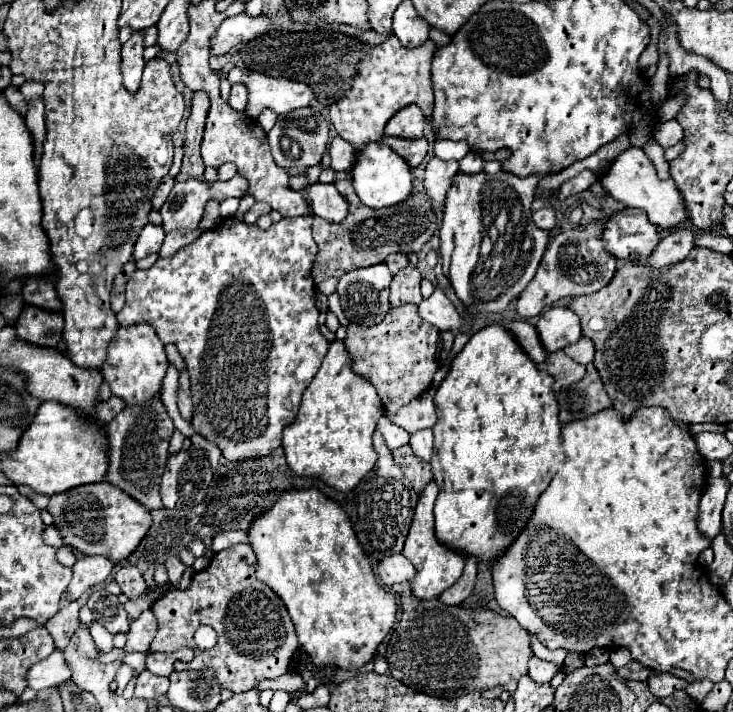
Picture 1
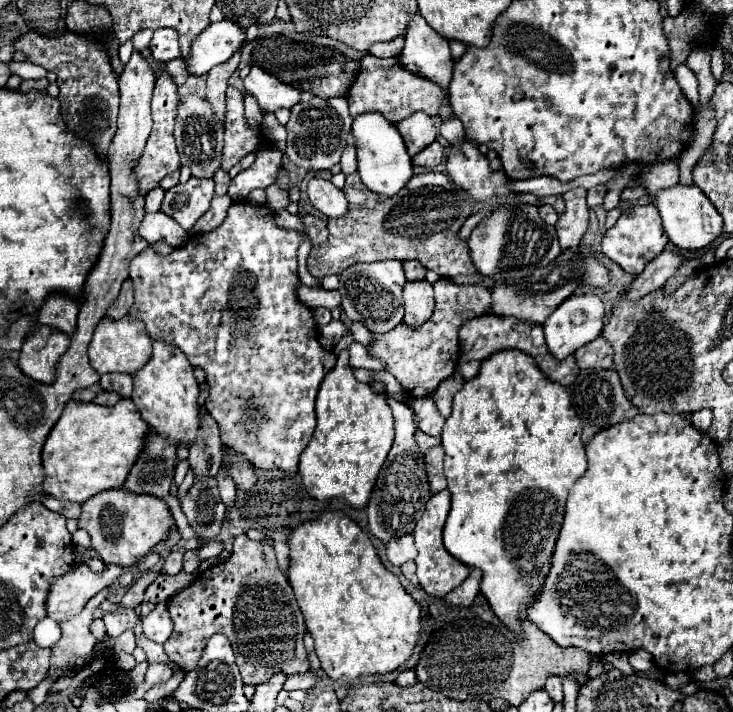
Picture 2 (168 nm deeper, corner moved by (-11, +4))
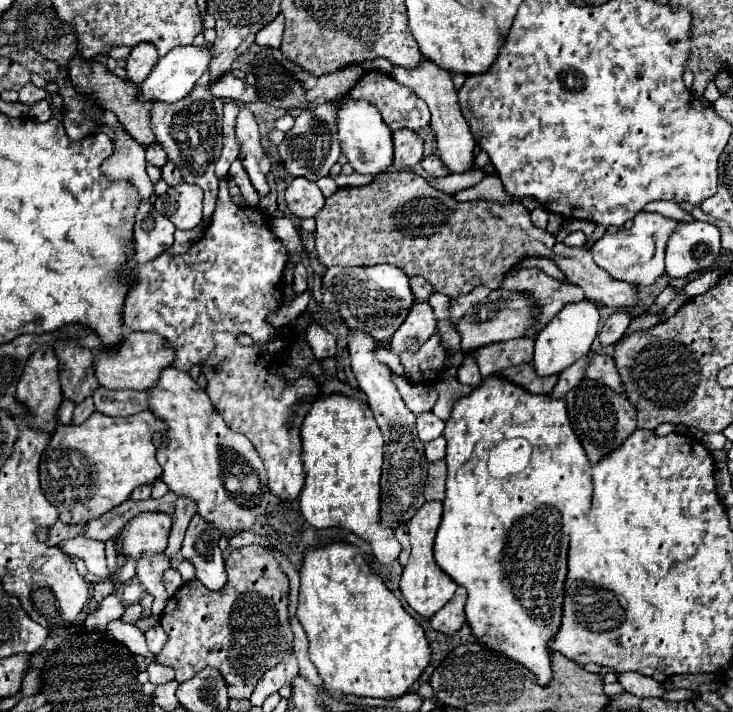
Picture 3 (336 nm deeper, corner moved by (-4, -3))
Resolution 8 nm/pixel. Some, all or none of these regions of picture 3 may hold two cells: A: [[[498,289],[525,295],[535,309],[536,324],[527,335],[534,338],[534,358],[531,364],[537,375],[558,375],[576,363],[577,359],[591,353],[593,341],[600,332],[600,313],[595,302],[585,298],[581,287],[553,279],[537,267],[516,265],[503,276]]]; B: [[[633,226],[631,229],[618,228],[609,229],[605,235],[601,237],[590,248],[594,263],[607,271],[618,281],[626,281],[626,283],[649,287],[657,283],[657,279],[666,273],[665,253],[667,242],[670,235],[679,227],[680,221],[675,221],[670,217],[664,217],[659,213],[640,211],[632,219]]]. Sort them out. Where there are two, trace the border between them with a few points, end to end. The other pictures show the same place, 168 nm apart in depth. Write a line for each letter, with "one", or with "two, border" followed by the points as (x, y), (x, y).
A: two, border (585, 298), (567, 304), (533, 337)
B: one

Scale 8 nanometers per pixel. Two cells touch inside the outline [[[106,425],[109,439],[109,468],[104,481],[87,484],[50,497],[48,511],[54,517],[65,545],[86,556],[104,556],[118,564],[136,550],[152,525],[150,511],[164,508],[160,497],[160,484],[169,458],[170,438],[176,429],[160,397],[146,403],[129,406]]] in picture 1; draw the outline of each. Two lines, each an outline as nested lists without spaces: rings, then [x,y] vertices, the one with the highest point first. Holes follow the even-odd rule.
[[[160,397],[140,405],[127,405],[115,419],[105,425],[109,439],[109,468],[104,481],[108,481],[113,487],[126,492],[134,500],[137,500],[138,503],[151,511],[164,508],[160,497],[160,484],[170,456],[170,438],[176,428],[173,426],[174,424],[169,414],[165,411],[165,406],[163,406]]]
[[[108,481],[83,485],[51,496],[48,511],[54,517],[54,527],[63,536],[65,545],[86,556],[104,556],[115,564],[124,561],[136,550],[152,525],[149,509]]]

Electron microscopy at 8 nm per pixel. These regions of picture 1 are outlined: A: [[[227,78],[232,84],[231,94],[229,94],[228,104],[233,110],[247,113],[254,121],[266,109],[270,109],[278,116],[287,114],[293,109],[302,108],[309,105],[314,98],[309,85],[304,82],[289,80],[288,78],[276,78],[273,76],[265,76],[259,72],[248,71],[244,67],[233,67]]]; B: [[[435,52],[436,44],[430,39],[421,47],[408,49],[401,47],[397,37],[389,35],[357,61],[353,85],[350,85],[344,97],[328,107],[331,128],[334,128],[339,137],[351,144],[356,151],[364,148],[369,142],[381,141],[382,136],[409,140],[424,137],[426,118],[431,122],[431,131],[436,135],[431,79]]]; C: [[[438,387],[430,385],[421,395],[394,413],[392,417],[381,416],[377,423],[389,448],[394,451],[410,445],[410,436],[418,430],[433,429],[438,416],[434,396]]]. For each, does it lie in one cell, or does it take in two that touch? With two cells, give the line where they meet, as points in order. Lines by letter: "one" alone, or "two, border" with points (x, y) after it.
A: two, border (232, 85), (240, 83), (247, 93), (244, 110)
B: two, border (426, 117), (415, 104), (410, 103), (402, 107), (388, 120), (383, 128), (384, 135)
C: two, border (389, 417), (393, 423), (411, 433)

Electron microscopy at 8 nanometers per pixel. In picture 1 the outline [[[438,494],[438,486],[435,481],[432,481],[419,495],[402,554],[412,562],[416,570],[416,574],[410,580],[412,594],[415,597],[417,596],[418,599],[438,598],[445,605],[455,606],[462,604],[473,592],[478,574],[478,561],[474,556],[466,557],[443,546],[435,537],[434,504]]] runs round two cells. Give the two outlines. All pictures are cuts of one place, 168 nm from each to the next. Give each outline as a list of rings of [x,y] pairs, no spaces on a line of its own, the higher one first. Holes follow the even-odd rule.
[[[435,481],[429,482],[419,495],[418,504],[408,530],[402,554],[415,567],[416,574],[410,580],[412,594],[419,599],[438,598],[446,588],[453,586],[463,573],[466,556],[447,548],[437,540],[434,530],[434,504],[439,494]]]
[[[474,556],[466,557],[461,577],[459,577],[453,586],[446,588],[446,590],[440,594],[438,600],[448,606],[462,604],[474,590],[478,574],[477,562]]]

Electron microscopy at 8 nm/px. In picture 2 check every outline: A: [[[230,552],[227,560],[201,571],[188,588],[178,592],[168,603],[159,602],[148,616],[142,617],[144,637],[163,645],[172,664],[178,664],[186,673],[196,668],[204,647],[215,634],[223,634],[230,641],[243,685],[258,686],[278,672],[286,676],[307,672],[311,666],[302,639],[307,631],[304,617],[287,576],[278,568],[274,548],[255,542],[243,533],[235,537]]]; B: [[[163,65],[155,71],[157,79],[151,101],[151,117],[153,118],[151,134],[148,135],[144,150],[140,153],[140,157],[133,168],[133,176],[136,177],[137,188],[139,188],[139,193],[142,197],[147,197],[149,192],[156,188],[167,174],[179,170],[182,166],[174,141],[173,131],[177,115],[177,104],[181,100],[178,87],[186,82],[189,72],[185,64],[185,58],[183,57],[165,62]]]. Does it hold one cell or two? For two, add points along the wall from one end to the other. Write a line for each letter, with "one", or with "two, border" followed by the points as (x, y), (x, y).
A: two, border (167, 603), (169, 618), (172, 622), (172, 631), (163, 642), (163, 645)
B: two, border (156, 76), (166, 72), (172, 76), (173, 81), (178, 86)

